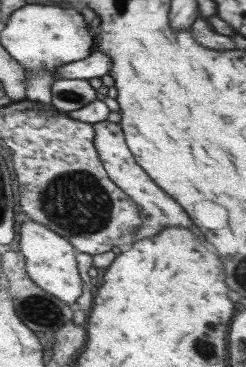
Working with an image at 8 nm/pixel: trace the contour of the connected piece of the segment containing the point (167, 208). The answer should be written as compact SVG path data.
M99 122L94 125L96 130L95 144L98 148L99 156L102 158L111 180L123 189L125 194L129 194L131 198L137 202L137 206L141 206L142 215L144 216L143 226L140 228L138 238L153 238L161 233L165 228L171 226L181 226L181 228L191 228L193 220L189 218L189 214L167 194L163 192L153 180L151 176L135 162L131 150L127 148L123 130L119 124L111 124L111 122Z

